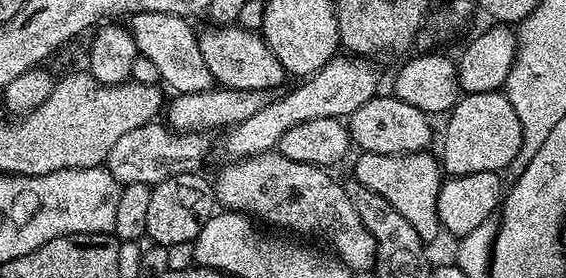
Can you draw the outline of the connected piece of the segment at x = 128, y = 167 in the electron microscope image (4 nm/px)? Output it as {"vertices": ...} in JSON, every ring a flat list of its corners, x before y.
{"vertices":[[165,123,135,127,135,131,127,131,111,147,107,168,121,186,143,183,152,187,171,175,200,170,201,160,209,153,209,139,204,133,179,133]]}

